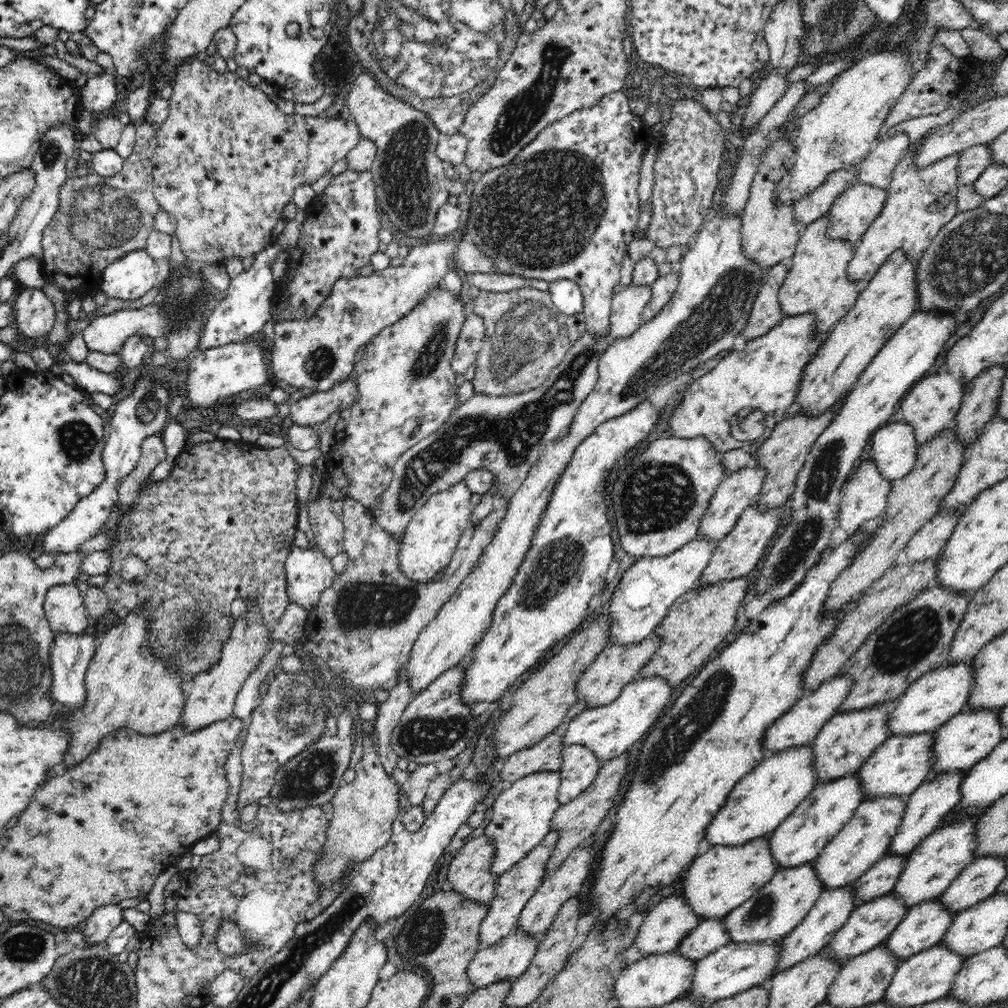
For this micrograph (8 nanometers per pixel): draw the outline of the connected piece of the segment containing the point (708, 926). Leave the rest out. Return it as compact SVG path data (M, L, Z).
M725 917L701 920L699 925L680 943L679 951L684 957L700 961L714 950L732 942L725 927Z

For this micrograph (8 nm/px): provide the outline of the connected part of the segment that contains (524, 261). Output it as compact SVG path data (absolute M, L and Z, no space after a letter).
M631 87L625 90L611 92L610 95L603 96L596 106L575 110L571 115L565 116L558 122L549 124L536 136L528 147L524 148L520 154L512 159L508 164L492 168L483 173L482 177L475 182L472 198L470 200L470 212L467 221L463 224L462 234L471 240L488 258L494 261L495 266L501 272L525 276L526 278L538 278L552 283L560 278L569 278L580 286L584 297L584 310L587 320L587 334L594 339L603 339L611 333L610 315L611 300L614 294L614 287L620 284L620 265L622 258L628 250L628 244L634 239L636 223L638 222L638 181L640 180L640 164L651 143L654 143L650 133L651 125L647 125L642 119L636 119L628 107L630 100L634 96L630 92Z

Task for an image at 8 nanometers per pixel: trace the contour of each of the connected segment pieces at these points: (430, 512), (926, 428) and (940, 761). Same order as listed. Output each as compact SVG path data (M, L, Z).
M466 482L454 484L451 488L442 490L436 495L430 496L424 507L408 523L408 528L403 534L402 546L400 546L400 570L410 580L416 582L430 582L434 576L444 570L458 548L458 542L463 532L468 528L471 521L473 493L468 489Z
M938 372L920 379L904 396L898 408L903 416L903 422L915 428L916 442L922 444L934 438L940 430L954 423L961 407L966 385L959 376L951 372Z
M967 708L937 729L933 746L934 769L931 776L940 772L970 770L980 760L984 760L1006 736L1001 724L1001 710L1002 708Z

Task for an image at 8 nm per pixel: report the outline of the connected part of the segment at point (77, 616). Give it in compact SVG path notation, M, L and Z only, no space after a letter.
M76 583L56 584L48 589L42 604L45 618L54 632L84 633L88 628L88 613L83 593Z

